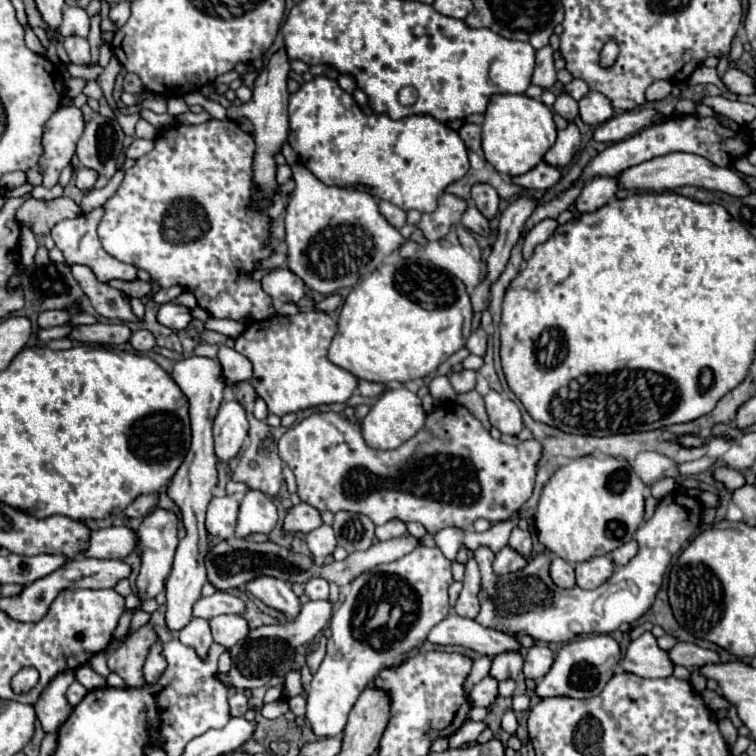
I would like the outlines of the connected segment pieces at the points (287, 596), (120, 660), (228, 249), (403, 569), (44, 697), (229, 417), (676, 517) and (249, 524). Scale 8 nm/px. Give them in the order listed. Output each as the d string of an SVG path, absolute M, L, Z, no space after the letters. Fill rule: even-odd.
M258 577L246 585L246 589L260 599L264 605L284 613L286 617L294 619L300 613L300 601L294 595L290 583L274 577Z
M146 623L134 635L130 635L112 655L108 655L110 671L118 673L128 687L142 687L146 683L142 675L142 665L154 641L156 641L156 633L152 625Z
M210 119L202 125L180 123L160 131L154 139L154 149L124 171L118 191L104 203L106 213L98 225L98 237L104 251L118 261L148 271L152 281L162 289L172 285L186 287L196 295L198 305L216 319L234 319L242 323L248 315L254 321L276 315L272 297L250 277L254 261L266 259L276 251L268 217L246 209L252 193L252 155L252 135L244 133L232 119Z
M416 547L402 559L378 565L350 583L344 603L334 609L330 621L332 637L328 639L326 657L312 677L308 689L306 719L314 735L340 735L358 695L374 681L378 671L402 661L404 655L418 649L426 641L428 631L450 613L448 587L454 581L450 567L452 563L442 555L438 547ZM382 603L390 607L388 619L372 621Z
M74 671L58 673L56 677L50 679L46 689L40 693L34 709L46 733L56 733L58 727L66 721L66 717L70 717L72 707L68 705L64 693L72 681L74 681Z
M222 401L218 415L214 419L214 443L216 457L220 461L230 461L238 455L244 435L248 435L246 409L238 401Z
M670 493L660 499L654 515L644 521L636 531L638 553L624 567L616 567L612 577L596 589L560 589L548 577L550 557L540 553L532 557L522 571L508 575L494 575L492 561L494 553L482 547L474 551L474 559L482 573L480 605L482 611L476 617L480 625L498 629L510 635L530 635L546 643L568 643L576 637L590 633L614 633L622 623L638 621L654 603L656 593L662 585L662 577L672 557L688 543L702 525L702 505L696 497L686 493Z
M248 491L240 503L236 535L248 537L252 533L270 533L276 523L278 513L272 499L260 491Z

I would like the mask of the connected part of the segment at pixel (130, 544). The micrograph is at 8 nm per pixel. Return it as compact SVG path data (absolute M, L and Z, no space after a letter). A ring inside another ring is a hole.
M128 527L94 529L90 531L88 549L84 551L84 555L96 559L124 559L128 553L134 551L134 543L136 533Z

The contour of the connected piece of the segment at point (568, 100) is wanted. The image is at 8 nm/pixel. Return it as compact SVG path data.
M562 93L556 97L554 111L560 113L566 121L574 121L578 117L578 101L574 101L568 93Z

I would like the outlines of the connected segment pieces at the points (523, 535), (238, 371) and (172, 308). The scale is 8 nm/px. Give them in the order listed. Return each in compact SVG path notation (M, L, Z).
M518 527L512 529L508 545L510 545L516 553L522 553L522 557L526 557L526 559L528 559L530 553L532 553L532 539L530 539L530 533L528 533L528 531L522 531L522 529L518 529Z
M220 345L216 359L222 363L222 371L224 371L224 377L228 379L228 387L238 383L238 381L246 381L246 379L252 377L250 359L240 355L236 349Z
M168 301L160 307L158 321L174 331L180 331L180 329L186 329L188 323L192 321L192 311L186 305L178 305L178 303Z

